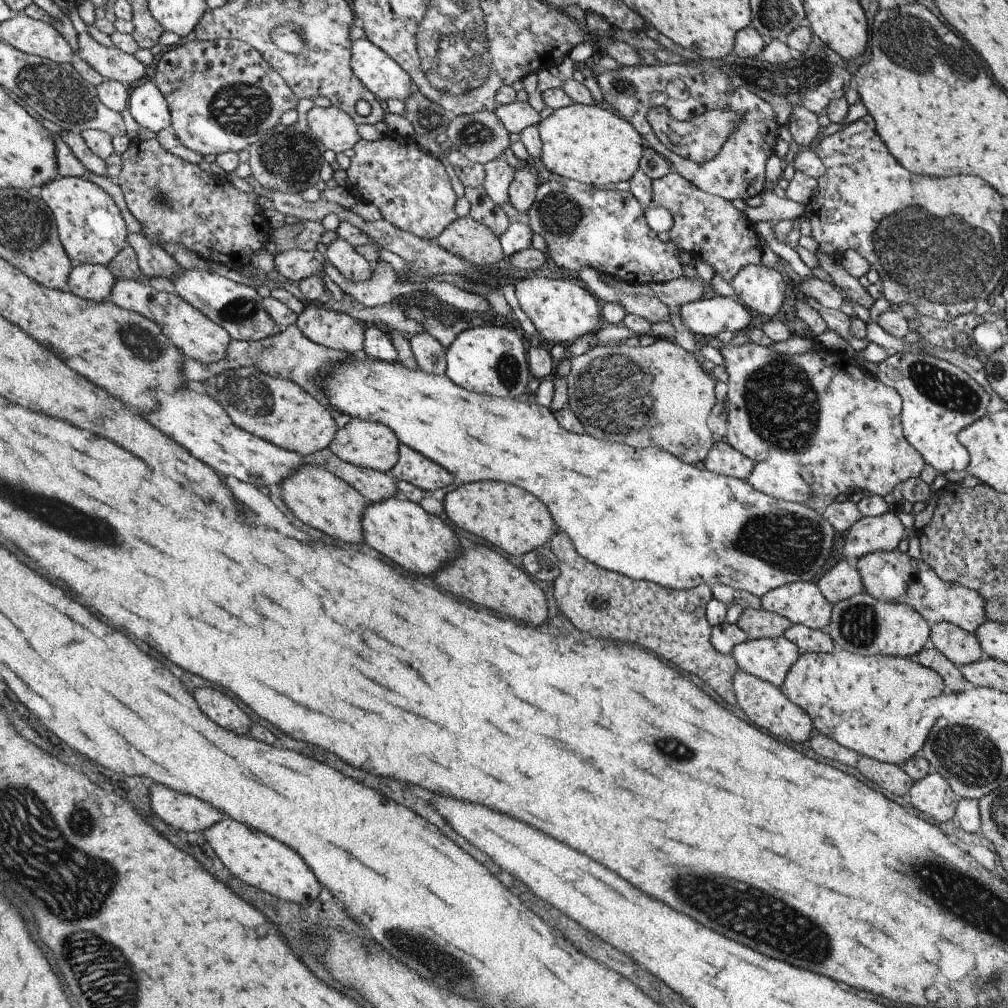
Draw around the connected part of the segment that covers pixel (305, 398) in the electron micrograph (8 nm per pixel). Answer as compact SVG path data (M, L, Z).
M242 367L224 371L212 379L212 384L218 389L215 399L223 405L236 426L273 445L308 458L329 448L335 440L338 425L332 412L291 380L274 378L256 367Z

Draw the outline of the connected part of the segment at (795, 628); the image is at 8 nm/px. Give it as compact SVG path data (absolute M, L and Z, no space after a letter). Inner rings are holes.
M791 625L783 634L799 648L799 654L834 653L837 650L832 637L825 630L811 629L804 625Z

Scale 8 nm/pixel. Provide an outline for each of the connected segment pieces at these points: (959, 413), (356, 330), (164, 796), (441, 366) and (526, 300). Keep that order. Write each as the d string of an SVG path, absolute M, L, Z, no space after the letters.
M916 350L909 352L894 352L879 364L875 376L882 384L893 388L902 399L901 423L906 440L933 466L939 473L950 470L964 470L970 462L968 449L959 443L959 432L982 418L988 411L989 394L961 368L944 359L938 359Z
M308 305L295 324L313 343L361 355L364 328L349 314Z
M160 784L150 788L150 802L154 812L166 824L184 832L202 832L222 818L222 814L214 806Z
M422 332L412 336L409 343L420 369L430 374L445 374L447 349L435 337Z
M532 277L515 284L515 295L524 314L534 323L541 339L569 346L577 338L591 339L602 324L598 298L577 278L549 279Z

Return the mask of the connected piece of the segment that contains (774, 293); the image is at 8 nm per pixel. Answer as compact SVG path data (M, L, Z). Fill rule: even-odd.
M762 263L744 265L729 284L737 299L752 312L757 312L758 321L772 319L786 296L782 275Z

